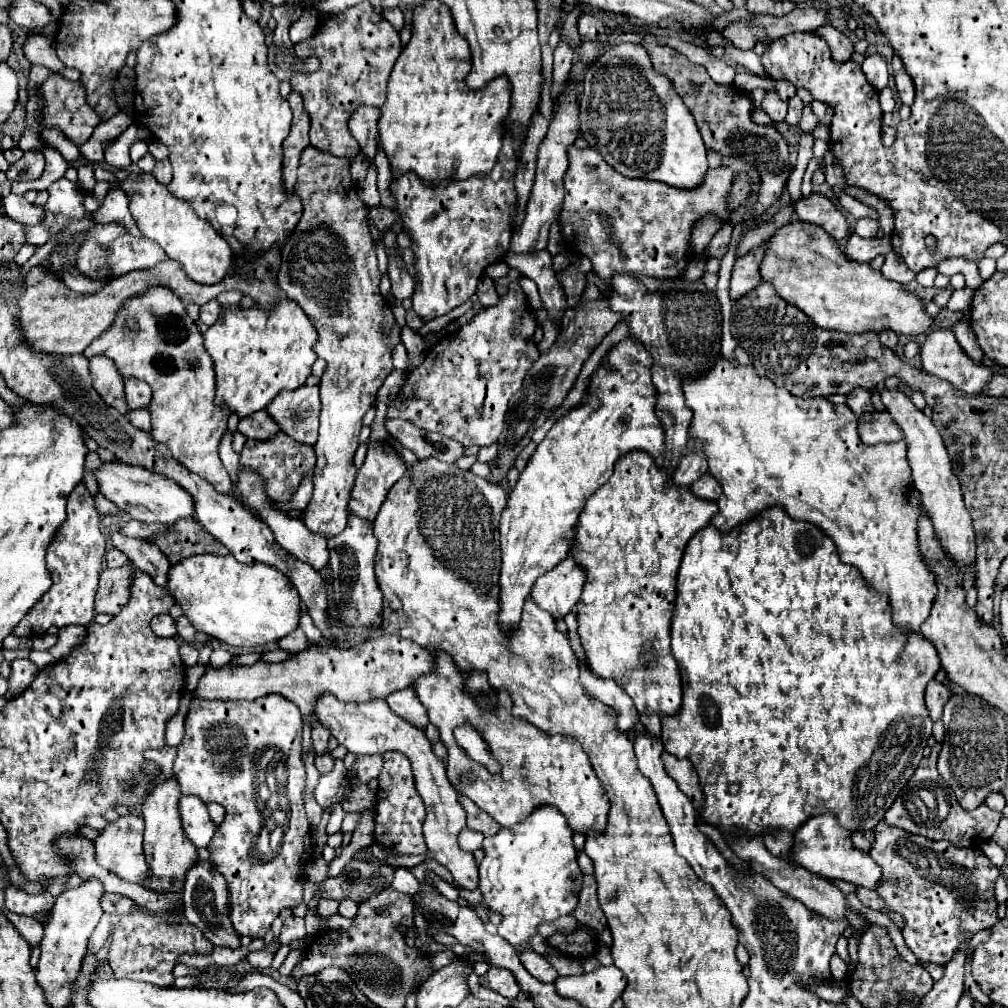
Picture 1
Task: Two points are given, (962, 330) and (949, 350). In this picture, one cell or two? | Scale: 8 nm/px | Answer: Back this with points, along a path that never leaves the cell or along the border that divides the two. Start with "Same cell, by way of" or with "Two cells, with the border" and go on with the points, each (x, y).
Two cells, with the border (952, 330), (954, 331), (958, 344), (963, 348), (963, 351), (966, 352), (966, 354), (971, 359), (983, 361)

